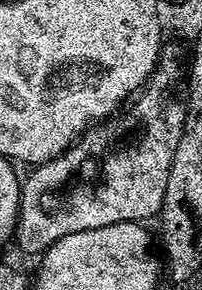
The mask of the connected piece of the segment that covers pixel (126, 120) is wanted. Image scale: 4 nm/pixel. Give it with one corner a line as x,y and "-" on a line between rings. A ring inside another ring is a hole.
170,41
163,46
149,81
129,100
128,105
123,106
113,117
86,128
77,143
72,144
64,154
49,159
47,163
37,164
27,179
25,176
16,228
20,250
38,257
56,241
60,241
60,237
68,237
68,233
100,229
104,225
117,223
142,223
161,212
168,173
172,168
186,115
183,96
178,96
178,86
181,88
184,83
184,63
182,65
178,60
182,51
177,45
177,42

